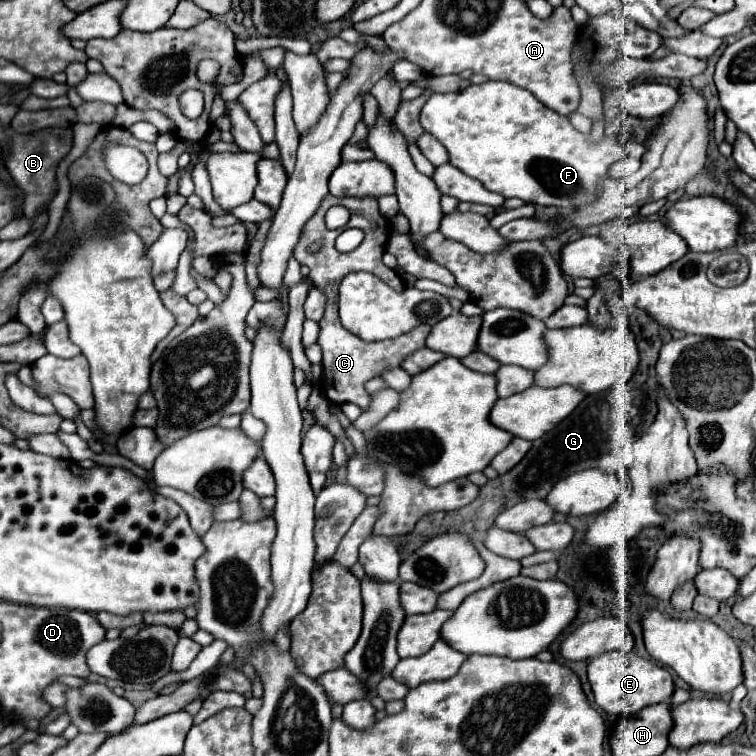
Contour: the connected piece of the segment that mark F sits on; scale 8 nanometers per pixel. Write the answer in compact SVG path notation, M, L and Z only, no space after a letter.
M506 81L471 84L458 93L432 93L422 107L420 123L446 147L450 165L468 177L478 179L486 189L496 191L506 199L518 197L534 205L558 205L574 209L594 201L598 193L598 181L608 175L608 169L614 165L614 161L624 157L622 143L618 139L602 139L600 143L592 145L588 135L576 131L570 125L568 117L550 111L530 91Z

